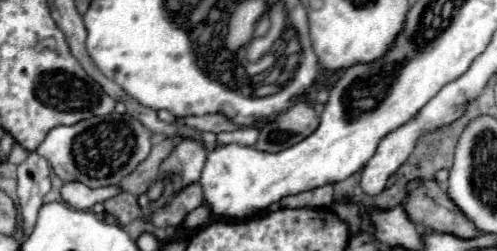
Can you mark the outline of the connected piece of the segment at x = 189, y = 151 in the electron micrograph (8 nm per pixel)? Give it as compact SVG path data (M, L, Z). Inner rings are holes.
M184 139L174 153L162 163L162 173L166 171L180 171L182 175L176 179L176 187L196 183L200 179L200 171L206 161L206 149L198 139Z

